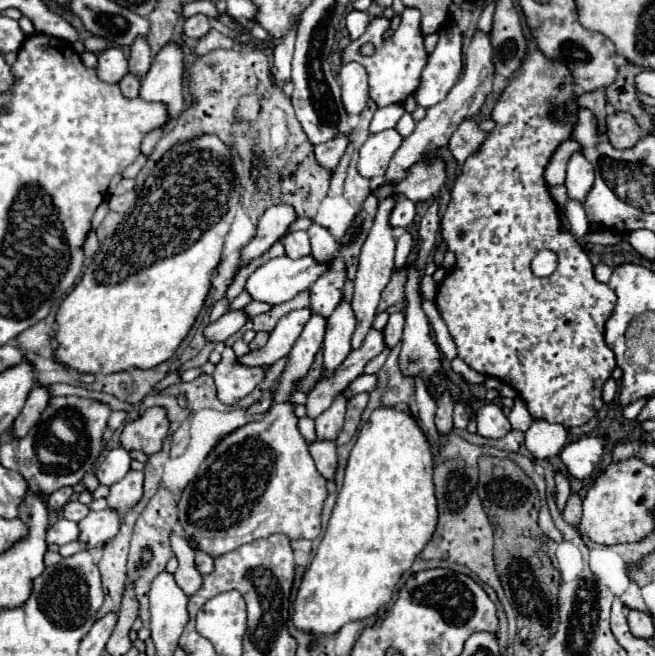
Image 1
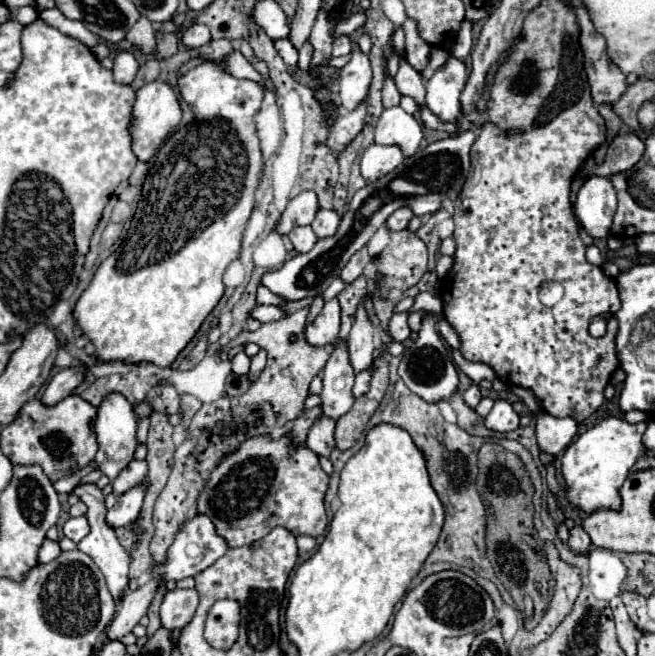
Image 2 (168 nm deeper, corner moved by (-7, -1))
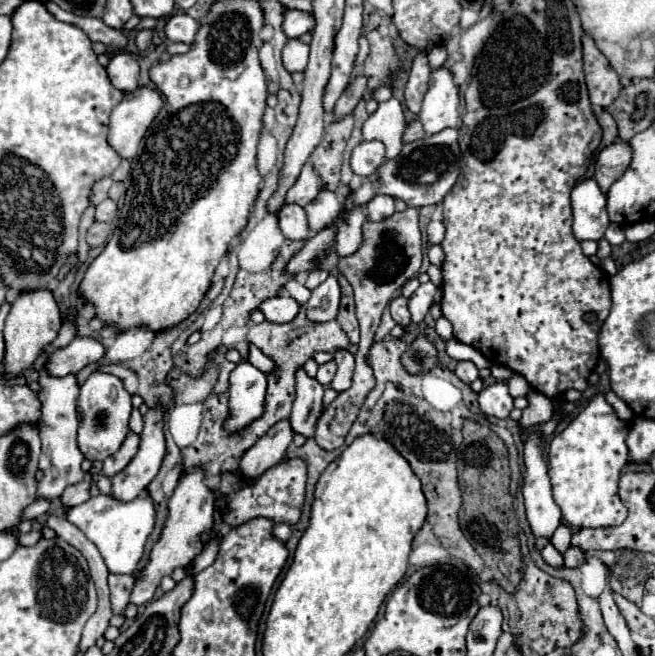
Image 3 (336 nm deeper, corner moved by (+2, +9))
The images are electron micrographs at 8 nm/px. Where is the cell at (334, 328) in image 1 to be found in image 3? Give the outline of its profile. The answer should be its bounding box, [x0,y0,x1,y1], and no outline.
[317,360,337,388]

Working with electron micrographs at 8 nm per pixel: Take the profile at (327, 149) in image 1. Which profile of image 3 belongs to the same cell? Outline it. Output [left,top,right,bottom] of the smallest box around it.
[333,76,367,122]

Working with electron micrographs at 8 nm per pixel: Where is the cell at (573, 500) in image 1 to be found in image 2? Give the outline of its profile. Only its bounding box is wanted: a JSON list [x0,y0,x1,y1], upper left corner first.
[568,526,592,556]

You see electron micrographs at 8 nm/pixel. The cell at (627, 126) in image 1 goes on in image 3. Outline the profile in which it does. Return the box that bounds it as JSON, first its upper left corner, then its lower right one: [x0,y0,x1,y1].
[595,140,631,192]

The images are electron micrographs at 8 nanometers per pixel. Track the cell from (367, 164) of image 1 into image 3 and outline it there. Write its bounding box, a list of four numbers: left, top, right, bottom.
[351,140,385,176]

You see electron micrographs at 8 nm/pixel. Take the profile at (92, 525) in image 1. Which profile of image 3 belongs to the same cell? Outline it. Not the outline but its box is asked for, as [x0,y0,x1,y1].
[111,408,165,502]

